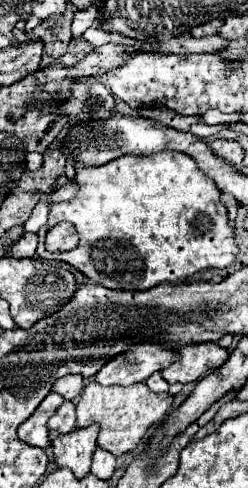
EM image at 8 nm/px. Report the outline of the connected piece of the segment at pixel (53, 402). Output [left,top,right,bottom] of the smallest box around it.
[18,393,64,449]

